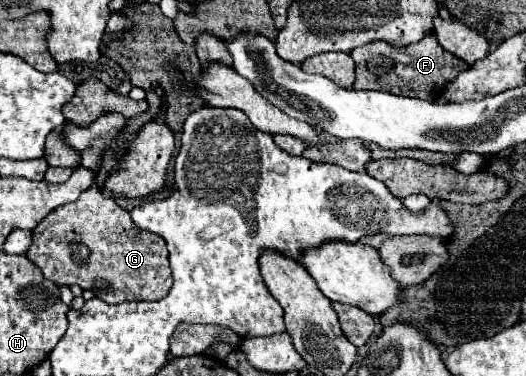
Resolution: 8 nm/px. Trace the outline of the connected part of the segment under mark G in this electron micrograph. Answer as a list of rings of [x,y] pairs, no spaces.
[[[95,181],[85,193],[81,193],[77,201],[57,207],[41,221],[41,225],[35,227],[33,245],[29,247],[27,257],[43,271],[45,279],[67,287],[79,285],[81,289],[91,290],[94,296],[112,305],[138,299],[163,299],[173,285],[165,241],[155,233],[137,229],[129,211],[119,207],[111,197],[105,197]]]

